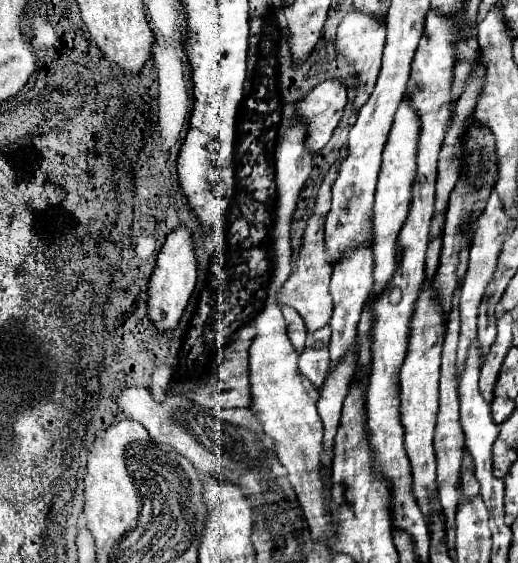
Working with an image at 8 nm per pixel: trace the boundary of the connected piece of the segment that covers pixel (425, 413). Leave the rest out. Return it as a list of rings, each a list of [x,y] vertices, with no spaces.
[[[423,285],[423,297],[415,305],[415,321],[411,325],[411,349],[407,361],[403,363],[403,427],[407,429],[407,455],[411,461],[411,473],[415,477],[415,497],[419,497],[419,507],[427,517],[427,493],[435,493],[435,453],[433,453],[433,431],[437,421],[439,405],[439,365],[441,365],[441,347],[443,347],[443,317],[435,313],[431,297],[427,297],[427,285]]]

